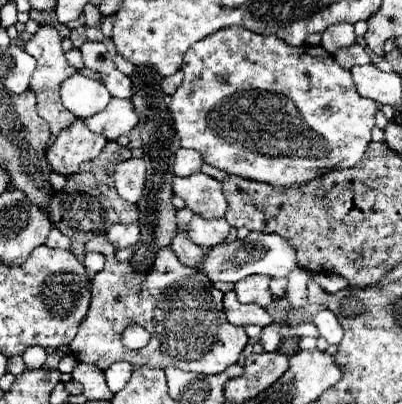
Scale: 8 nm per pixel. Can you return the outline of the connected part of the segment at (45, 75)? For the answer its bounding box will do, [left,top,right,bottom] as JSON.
[24,25,76,135]

